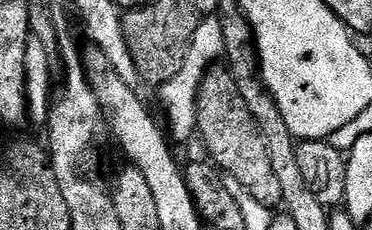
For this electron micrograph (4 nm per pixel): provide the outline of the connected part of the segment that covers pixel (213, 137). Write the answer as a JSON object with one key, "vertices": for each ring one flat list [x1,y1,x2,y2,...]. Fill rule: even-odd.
{"vertices":[[227,68,218,69,208,71,197,92,195,129,200,132,200,138,208,149,207,157,225,175,238,180,246,192,258,200,258,204,269,208,279,207,282,203,282,188,270,164,258,124,254,124,254,116,250,116,250,108,246,108,246,100,242,100,242,92,238,92,238,84,234,84,231,72]]}

